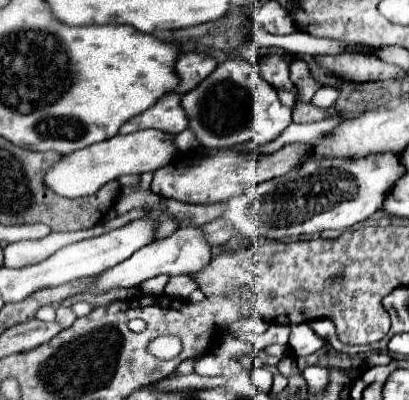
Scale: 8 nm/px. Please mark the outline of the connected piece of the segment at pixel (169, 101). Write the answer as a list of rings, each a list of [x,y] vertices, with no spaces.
[[[169,93],[163,99],[159,99],[159,103],[155,103],[149,111],[129,119],[119,129],[119,133],[131,133],[141,129],[161,129],[161,131],[181,133],[187,127],[189,127],[189,119],[185,115],[185,109],[181,107],[181,95]]]

